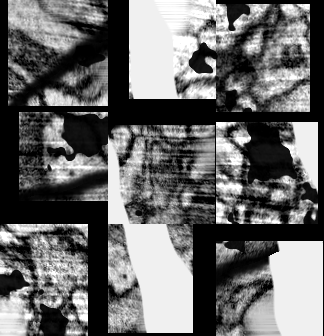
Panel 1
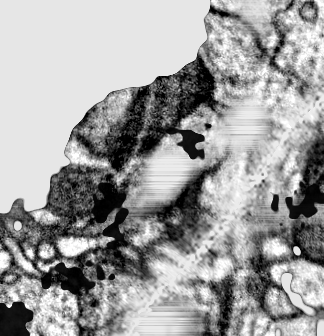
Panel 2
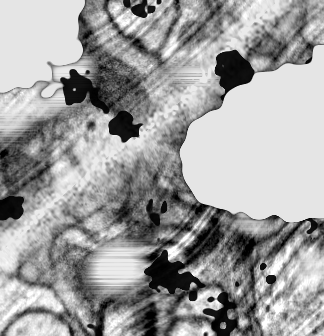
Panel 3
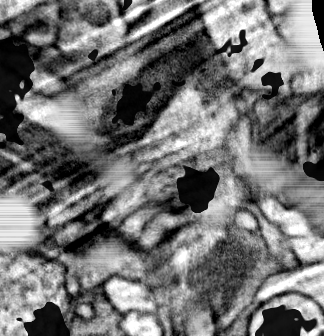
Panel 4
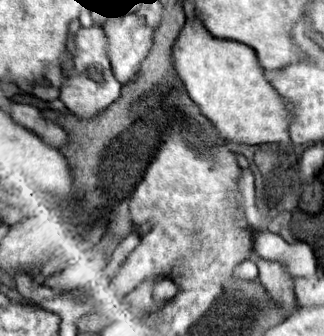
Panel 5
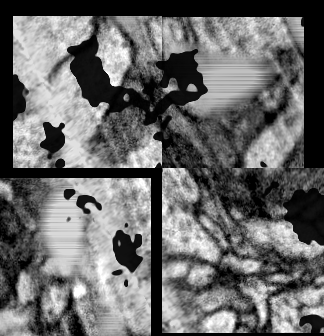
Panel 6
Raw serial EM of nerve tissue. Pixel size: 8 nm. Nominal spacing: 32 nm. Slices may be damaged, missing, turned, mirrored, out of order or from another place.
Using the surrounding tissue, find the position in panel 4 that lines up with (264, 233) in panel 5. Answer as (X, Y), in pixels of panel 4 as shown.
(263, 190)

